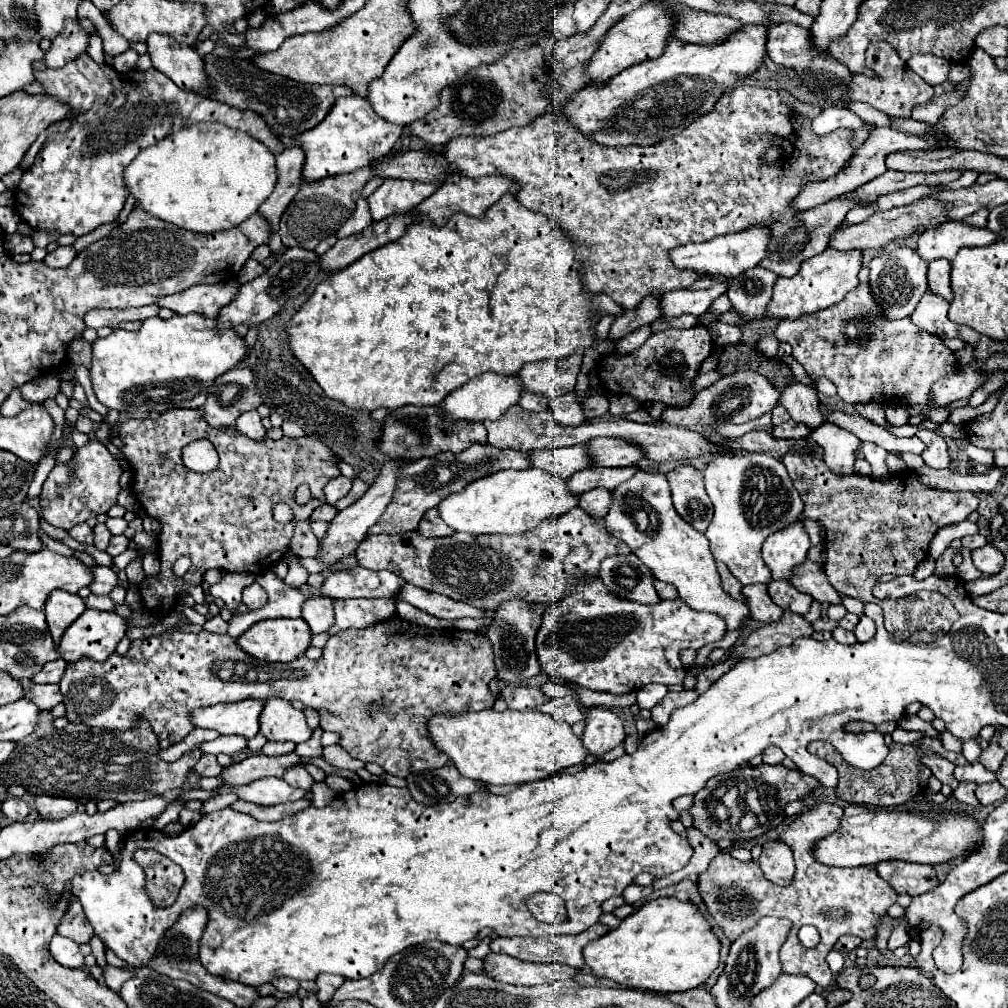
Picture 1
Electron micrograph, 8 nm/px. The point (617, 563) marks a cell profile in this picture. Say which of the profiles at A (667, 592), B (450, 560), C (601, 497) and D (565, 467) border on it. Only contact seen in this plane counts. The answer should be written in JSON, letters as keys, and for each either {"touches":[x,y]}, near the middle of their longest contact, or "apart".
{"A":{"touches":[656,590]},"B":{"touches":[609,556]},"C":"apart","D":"apart"}

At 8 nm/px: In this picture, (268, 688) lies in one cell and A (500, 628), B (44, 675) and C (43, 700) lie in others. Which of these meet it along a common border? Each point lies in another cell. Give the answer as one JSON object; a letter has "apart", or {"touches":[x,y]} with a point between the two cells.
{"A":{"touches":[493,654]},"B":{"touches":[62,673]},"C":{"touches":[60,692]}}

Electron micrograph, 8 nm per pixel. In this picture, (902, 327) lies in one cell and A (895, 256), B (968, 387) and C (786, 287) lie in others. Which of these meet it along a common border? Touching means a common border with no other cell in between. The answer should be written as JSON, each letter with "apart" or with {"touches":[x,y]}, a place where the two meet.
{"A":{"touches":[882,305]},"B":{"touches":[936,381]},"C":{"touches":[822,309]}}

